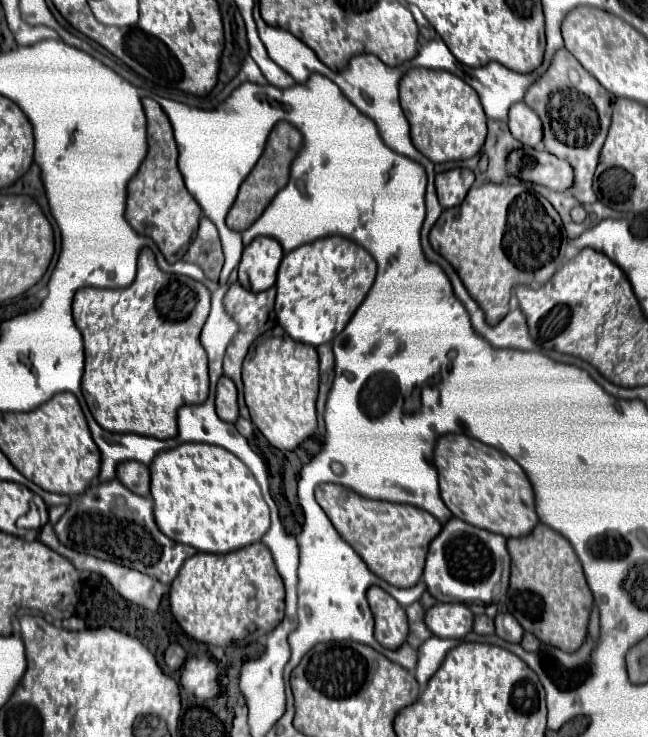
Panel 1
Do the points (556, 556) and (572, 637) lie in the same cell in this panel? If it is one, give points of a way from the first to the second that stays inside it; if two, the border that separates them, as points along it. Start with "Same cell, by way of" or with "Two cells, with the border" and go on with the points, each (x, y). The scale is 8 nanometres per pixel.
Same cell, by way of (562, 597)

